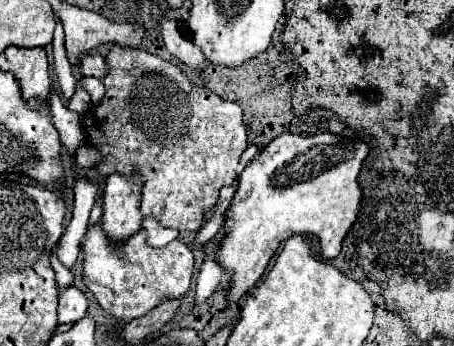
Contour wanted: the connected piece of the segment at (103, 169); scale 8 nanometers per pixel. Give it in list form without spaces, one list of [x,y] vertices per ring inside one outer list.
[[[115,45],[107,55],[109,75],[103,79],[107,89],[103,101],[95,105],[85,115],[87,141],[97,149],[105,151],[105,157],[99,163],[99,173],[107,177],[109,173],[133,173],[139,169],[143,177],[143,201],[141,213],[157,215],[161,225],[177,231],[197,231],[205,223],[205,215],[213,211],[219,191],[225,185],[233,185],[239,173],[239,157],[247,147],[247,127],[243,123],[243,109],[237,103],[231,103],[207,87],[193,83],[177,65],[151,55],[147,51],[119,47]]]

